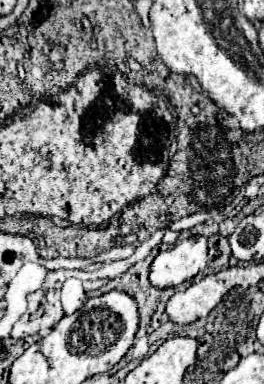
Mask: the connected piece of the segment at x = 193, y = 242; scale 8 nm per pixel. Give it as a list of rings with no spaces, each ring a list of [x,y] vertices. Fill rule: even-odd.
[[[190,236],[176,246],[162,250],[150,266],[150,282],[156,288],[172,288],[206,268],[208,240],[204,236]]]

